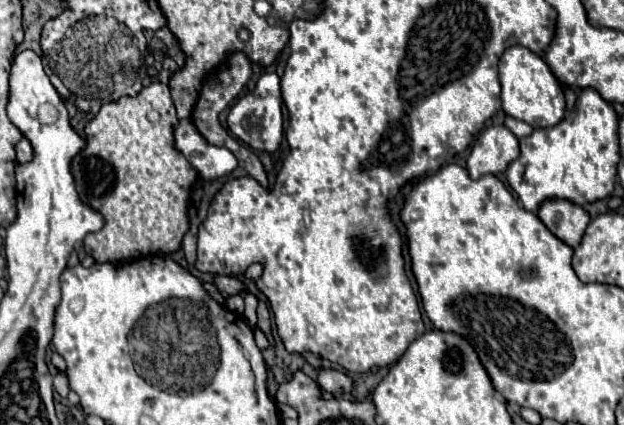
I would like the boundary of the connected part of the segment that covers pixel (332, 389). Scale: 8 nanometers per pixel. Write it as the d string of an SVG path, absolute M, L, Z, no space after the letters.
M318 367L316 373L318 373L318 377L316 377L318 385L320 385L324 391L332 393L332 395L340 395L340 393L344 393L344 391L350 393L350 391L354 389L352 379L350 379L348 375L344 375L342 371L326 369L326 367Z

